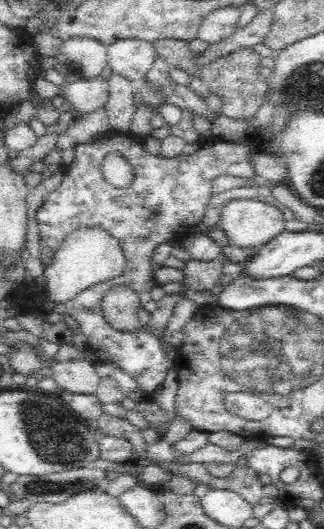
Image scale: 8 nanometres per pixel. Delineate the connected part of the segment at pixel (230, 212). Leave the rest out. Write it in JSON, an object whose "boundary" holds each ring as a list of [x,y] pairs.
{"boundary":[[[233,199],[221,207],[218,226],[230,244],[259,248],[285,231],[281,208],[253,199]]]}

